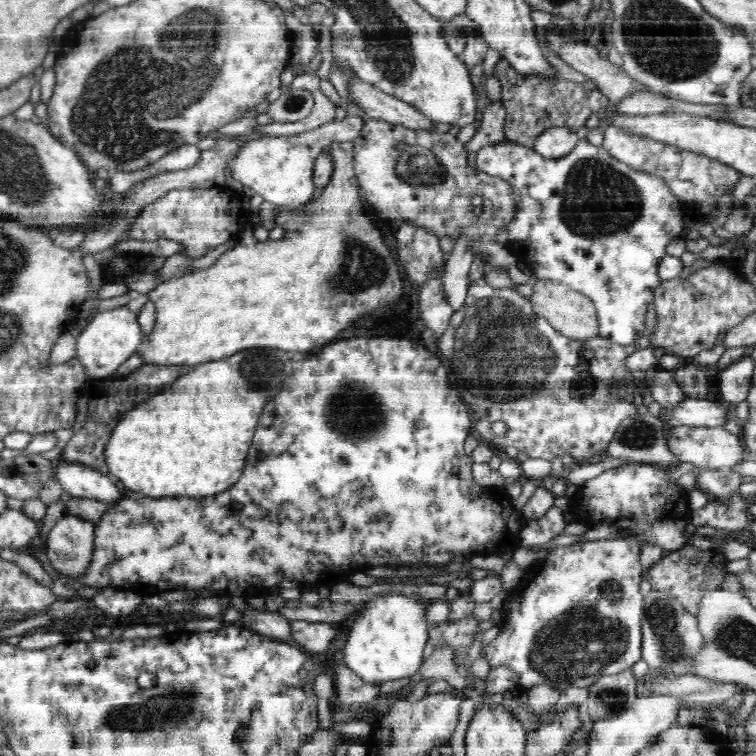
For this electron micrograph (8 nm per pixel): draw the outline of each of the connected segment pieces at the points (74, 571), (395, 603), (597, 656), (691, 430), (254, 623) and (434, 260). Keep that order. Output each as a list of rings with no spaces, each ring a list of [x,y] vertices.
[[[66,513],[43,543],[50,566],[65,577],[84,574],[92,562],[94,528],[95,524]]]
[[[399,594],[376,596],[359,610],[338,661],[352,670],[366,684],[382,685],[394,680],[415,677],[422,667],[428,643],[426,600]]]
[[[636,537],[577,542],[568,546],[558,546],[547,550],[545,557],[539,559],[532,569],[525,571],[520,585],[511,592],[510,602],[503,611],[507,612],[505,616],[506,624],[499,628],[498,636],[489,645],[482,648],[482,652],[486,652],[486,659],[491,669],[502,668],[502,666],[511,668],[519,675],[518,689],[528,692],[534,686],[538,686],[538,684],[548,684],[558,691],[565,691],[571,687],[589,689],[602,676],[618,674],[628,668],[632,668],[636,662],[643,658],[641,620],[643,619],[644,595],[640,593],[639,586],[644,577],[644,572],[640,563],[640,541]]]
[[[679,426],[667,429],[667,443],[672,454],[679,458],[681,463],[696,464],[699,469],[708,468],[734,468],[736,464],[748,458],[748,452],[735,433],[728,431],[727,427],[714,426],[714,428]]]
[[[250,607],[241,608],[240,620],[248,625],[250,631],[263,636],[276,638],[279,642],[288,642],[292,638],[290,621],[278,612],[259,611]]]
[[[405,222],[398,229],[397,240],[400,262],[418,286],[425,281],[430,268],[446,262],[439,236],[434,231]]]

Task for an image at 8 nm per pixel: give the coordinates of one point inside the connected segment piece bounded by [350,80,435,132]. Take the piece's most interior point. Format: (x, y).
(378, 105)

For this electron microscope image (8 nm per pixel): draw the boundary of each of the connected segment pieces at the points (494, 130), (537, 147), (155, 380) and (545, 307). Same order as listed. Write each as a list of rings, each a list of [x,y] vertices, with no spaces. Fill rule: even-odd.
[[[500,101],[490,102],[483,110],[483,119],[476,128],[472,139],[464,144],[466,150],[478,151],[484,146],[498,144],[507,140],[503,124],[505,121],[505,108]]]
[[[566,127],[546,129],[536,137],[533,149],[544,158],[560,158],[568,154],[579,141],[579,135]]]
[[[142,364],[134,372],[124,377],[112,375],[99,379],[89,377],[84,386],[84,394],[79,396],[76,401],[78,414],[76,414],[71,428],[73,436],[59,458],[66,462],[76,462],[76,465],[84,464],[84,466],[107,475],[109,472],[106,448],[112,439],[113,429],[117,422],[127,412],[134,410],[134,406],[144,404],[150,396],[163,390],[164,384],[174,382],[180,374],[186,374],[187,371],[187,368],[161,368],[161,366]]]
[[[536,279],[530,302],[533,306],[534,313],[541,318],[546,318],[547,322],[562,335],[580,340],[598,336],[597,310],[588,295],[571,289],[561,282]]]

